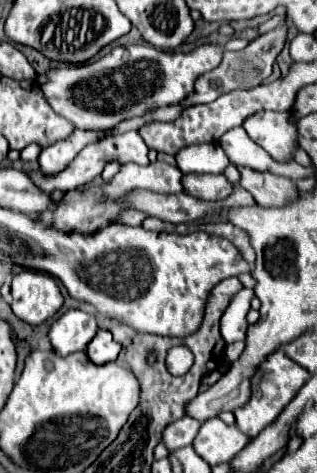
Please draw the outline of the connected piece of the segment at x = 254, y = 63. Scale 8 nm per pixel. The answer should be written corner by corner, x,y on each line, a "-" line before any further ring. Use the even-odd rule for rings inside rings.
285,17
285,21
275,27
273,31
267,31
263,35
259,35
255,41
251,41
245,49
241,51
227,51
223,55
223,61
217,69
201,75
197,81
195,81
195,89
191,95
187,95
187,99
183,99
183,107
193,107
193,105
201,105
201,103
211,103
215,101
217,97
221,97
223,93
227,91
235,91
235,89
251,89
251,87
257,87
265,77
271,75
271,69
273,69
273,63
277,59
277,55
281,53
283,45
285,45
285,39
287,39
287,29
289,29
289,21

